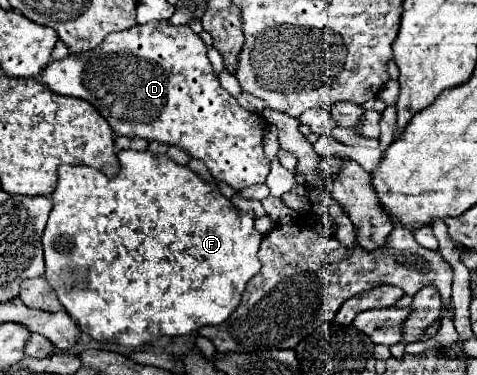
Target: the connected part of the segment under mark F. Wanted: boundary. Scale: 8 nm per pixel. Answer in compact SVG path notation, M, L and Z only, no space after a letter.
M120 150L117 158L120 162L120 172L114 178L106 180L106 184L104 184L104 174L90 166L64 164L58 168L58 186L52 194L54 206L52 206L44 236L42 236L42 246L44 246L44 258L46 258L44 278L56 290L60 304L64 306L68 316L72 316L72 320L80 326L80 330L90 334L94 340L116 342L116 344L130 346L130 348L140 348L142 344L156 340L160 336L184 336L184 334L196 332L198 328L208 326L208 324L222 324L238 308L248 280L256 272L260 272L258 250L260 250L262 234L254 228L254 214L224 206L228 202L222 200L222 196L214 194L216 188L210 182L202 180L188 166L176 164L172 158L168 158L168 154L154 156L150 150L142 150L142 152Z

